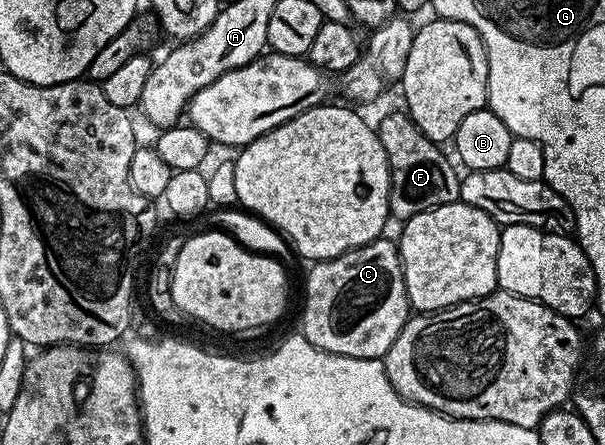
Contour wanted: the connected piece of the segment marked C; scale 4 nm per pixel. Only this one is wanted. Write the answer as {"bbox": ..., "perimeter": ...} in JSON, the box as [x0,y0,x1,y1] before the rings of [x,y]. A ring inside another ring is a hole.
{"bbox":[300,239,411,358],"perimeter":[[[378,239],[335,259],[316,262],[305,277],[300,336],[328,353],[384,358],[411,316],[401,256],[392,240]]]}

